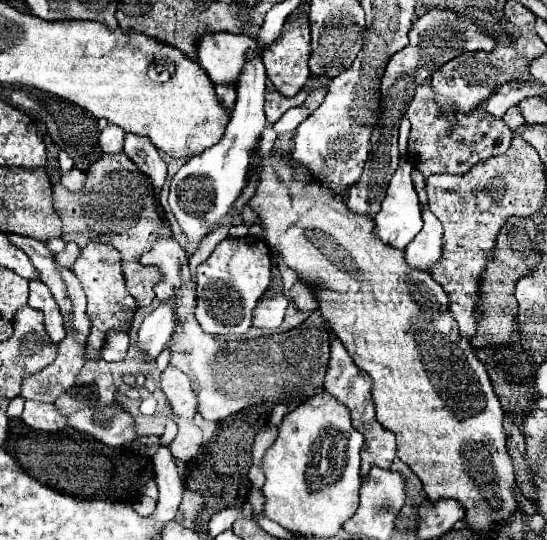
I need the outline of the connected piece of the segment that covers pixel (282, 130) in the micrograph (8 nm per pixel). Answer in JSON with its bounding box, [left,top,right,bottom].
[273,105,309,135]

